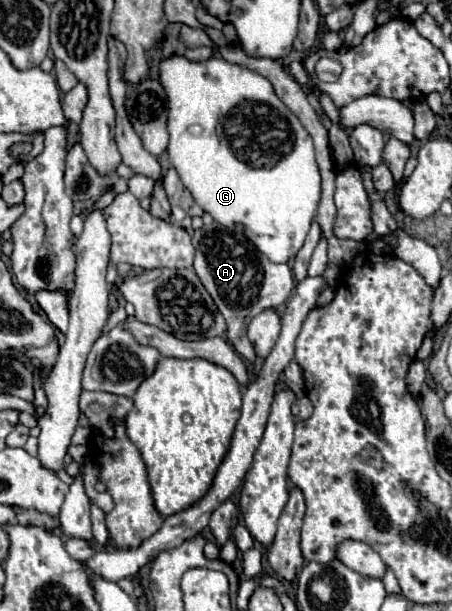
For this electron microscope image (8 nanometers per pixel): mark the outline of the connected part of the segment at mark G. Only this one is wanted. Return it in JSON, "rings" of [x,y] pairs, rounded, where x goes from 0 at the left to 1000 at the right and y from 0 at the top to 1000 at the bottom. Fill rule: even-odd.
{"rings":[[[381,90],[354,103],[354,136],[376,165],[372,260],[434,332],[487,368],[540,381],[602,430],[650,424],[673,401],[708,329],[708,283],[690,227],[655,188],[611,159],[593,129],[491,93],[425,103]]]}

